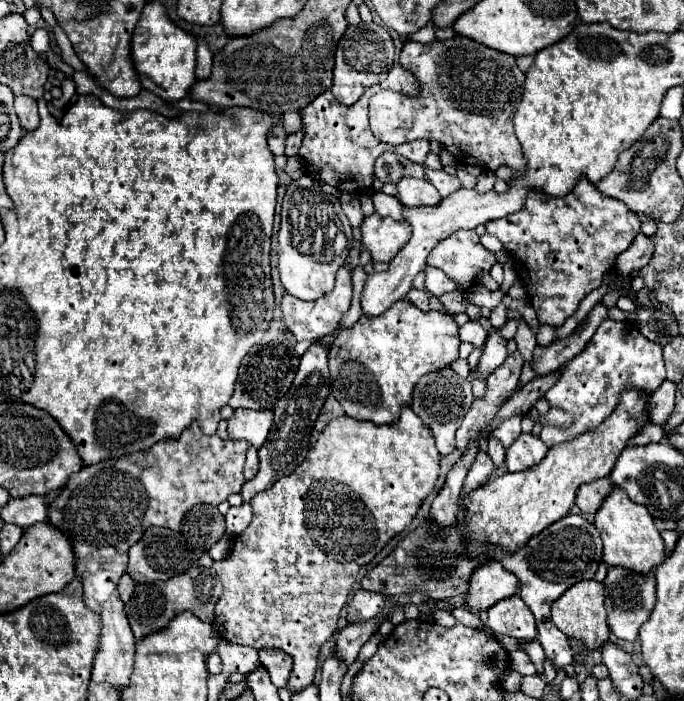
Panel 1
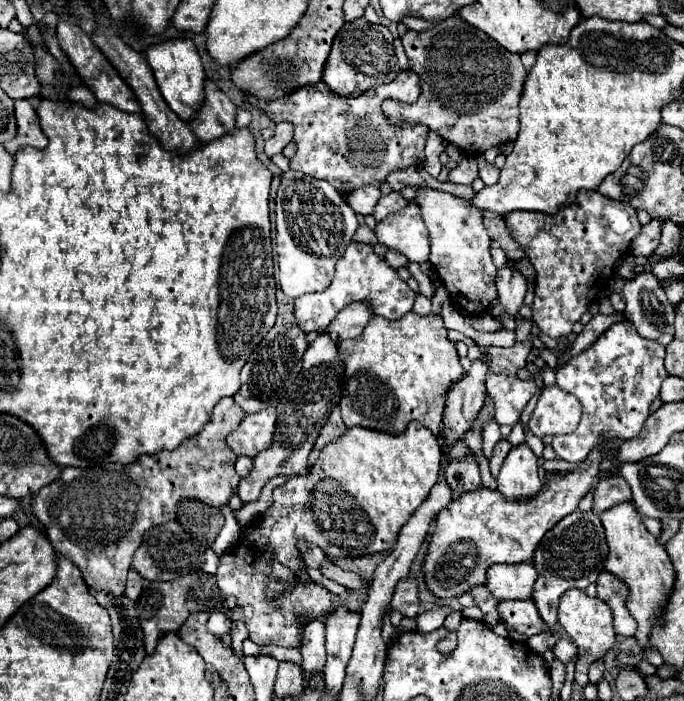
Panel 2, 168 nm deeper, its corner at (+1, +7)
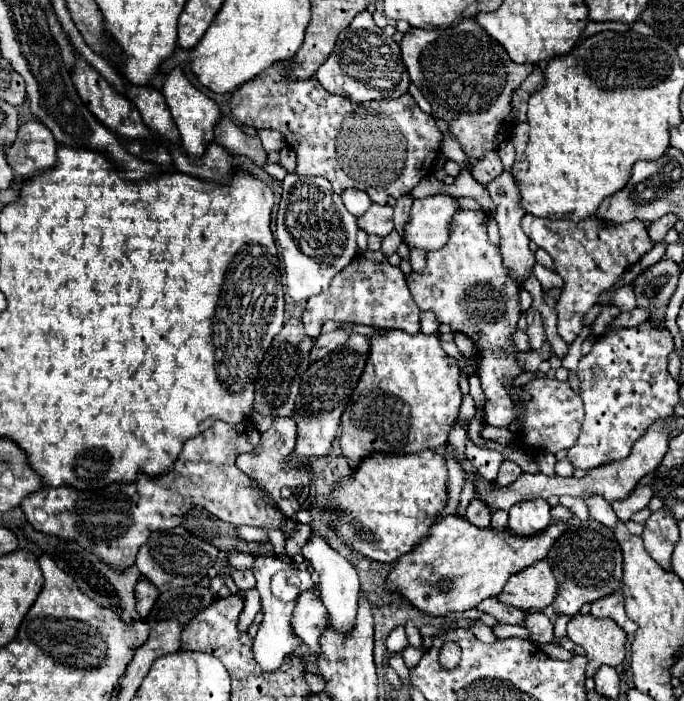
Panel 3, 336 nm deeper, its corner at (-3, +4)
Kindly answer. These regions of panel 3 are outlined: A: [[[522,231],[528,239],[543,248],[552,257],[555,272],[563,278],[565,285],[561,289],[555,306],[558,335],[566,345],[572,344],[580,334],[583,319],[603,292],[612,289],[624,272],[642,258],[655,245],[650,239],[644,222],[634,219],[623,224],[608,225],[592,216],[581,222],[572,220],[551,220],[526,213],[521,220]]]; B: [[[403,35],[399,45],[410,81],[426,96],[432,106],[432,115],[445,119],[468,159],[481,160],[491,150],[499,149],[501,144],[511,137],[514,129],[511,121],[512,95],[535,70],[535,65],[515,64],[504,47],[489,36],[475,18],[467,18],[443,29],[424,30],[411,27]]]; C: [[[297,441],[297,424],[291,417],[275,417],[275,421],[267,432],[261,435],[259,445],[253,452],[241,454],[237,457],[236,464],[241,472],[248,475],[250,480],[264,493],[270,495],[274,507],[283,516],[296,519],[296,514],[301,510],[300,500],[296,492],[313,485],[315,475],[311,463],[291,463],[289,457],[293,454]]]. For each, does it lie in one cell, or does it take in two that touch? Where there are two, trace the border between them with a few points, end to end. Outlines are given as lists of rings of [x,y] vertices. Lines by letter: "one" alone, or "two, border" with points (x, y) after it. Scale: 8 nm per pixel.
A: one
B: one
C: one

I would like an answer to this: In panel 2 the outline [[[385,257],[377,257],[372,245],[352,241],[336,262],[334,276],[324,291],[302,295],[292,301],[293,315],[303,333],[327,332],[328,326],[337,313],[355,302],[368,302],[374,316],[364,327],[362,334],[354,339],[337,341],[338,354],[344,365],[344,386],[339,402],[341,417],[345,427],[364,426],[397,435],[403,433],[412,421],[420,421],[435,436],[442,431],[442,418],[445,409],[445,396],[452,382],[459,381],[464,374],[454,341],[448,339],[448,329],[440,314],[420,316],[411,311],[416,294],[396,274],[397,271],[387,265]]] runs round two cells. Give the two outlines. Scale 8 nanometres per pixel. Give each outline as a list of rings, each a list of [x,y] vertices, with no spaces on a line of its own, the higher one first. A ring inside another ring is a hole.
[[[352,241],[336,262],[334,276],[324,291],[302,295],[292,301],[293,315],[303,333],[327,332],[328,326],[337,313],[355,302],[368,302],[375,316],[390,320],[401,319],[414,306],[416,294],[396,274],[397,271],[387,265],[385,257],[377,257],[372,245]]]
[[[409,311],[401,319],[390,320],[373,316],[362,334],[354,339],[337,341],[338,354],[344,365],[344,386],[339,402],[345,427],[364,426],[397,435],[403,433],[412,421],[420,421],[435,436],[442,431],[445,396],[452,382],[459,381],[464,374],[454,341],[448,339],[448,329],[440,314],[420,316]]]

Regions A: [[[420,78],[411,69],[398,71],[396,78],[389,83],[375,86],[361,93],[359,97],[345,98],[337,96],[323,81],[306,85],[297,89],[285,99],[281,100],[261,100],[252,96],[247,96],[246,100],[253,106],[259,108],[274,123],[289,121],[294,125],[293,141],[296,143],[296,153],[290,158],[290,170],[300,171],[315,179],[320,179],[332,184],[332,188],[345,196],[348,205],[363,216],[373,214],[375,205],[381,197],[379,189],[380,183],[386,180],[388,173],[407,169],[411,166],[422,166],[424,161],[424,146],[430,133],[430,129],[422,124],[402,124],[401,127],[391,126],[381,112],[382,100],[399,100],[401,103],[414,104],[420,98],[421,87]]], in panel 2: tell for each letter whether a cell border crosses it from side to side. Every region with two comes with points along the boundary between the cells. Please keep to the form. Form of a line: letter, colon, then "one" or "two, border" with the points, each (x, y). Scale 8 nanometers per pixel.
A: two, border (377, 186), (371, 184), (364, 185), (351, 190), (345, 196)

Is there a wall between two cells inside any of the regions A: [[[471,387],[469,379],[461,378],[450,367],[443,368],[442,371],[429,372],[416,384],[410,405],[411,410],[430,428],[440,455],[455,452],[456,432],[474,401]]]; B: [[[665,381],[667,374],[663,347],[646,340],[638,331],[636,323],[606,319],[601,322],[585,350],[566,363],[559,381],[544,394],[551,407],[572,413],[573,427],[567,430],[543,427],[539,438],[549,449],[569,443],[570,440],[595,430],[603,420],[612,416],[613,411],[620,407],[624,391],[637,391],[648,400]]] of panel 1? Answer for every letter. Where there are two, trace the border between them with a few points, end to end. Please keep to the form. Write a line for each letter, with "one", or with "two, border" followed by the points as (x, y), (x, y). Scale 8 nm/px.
A: one
B: one

